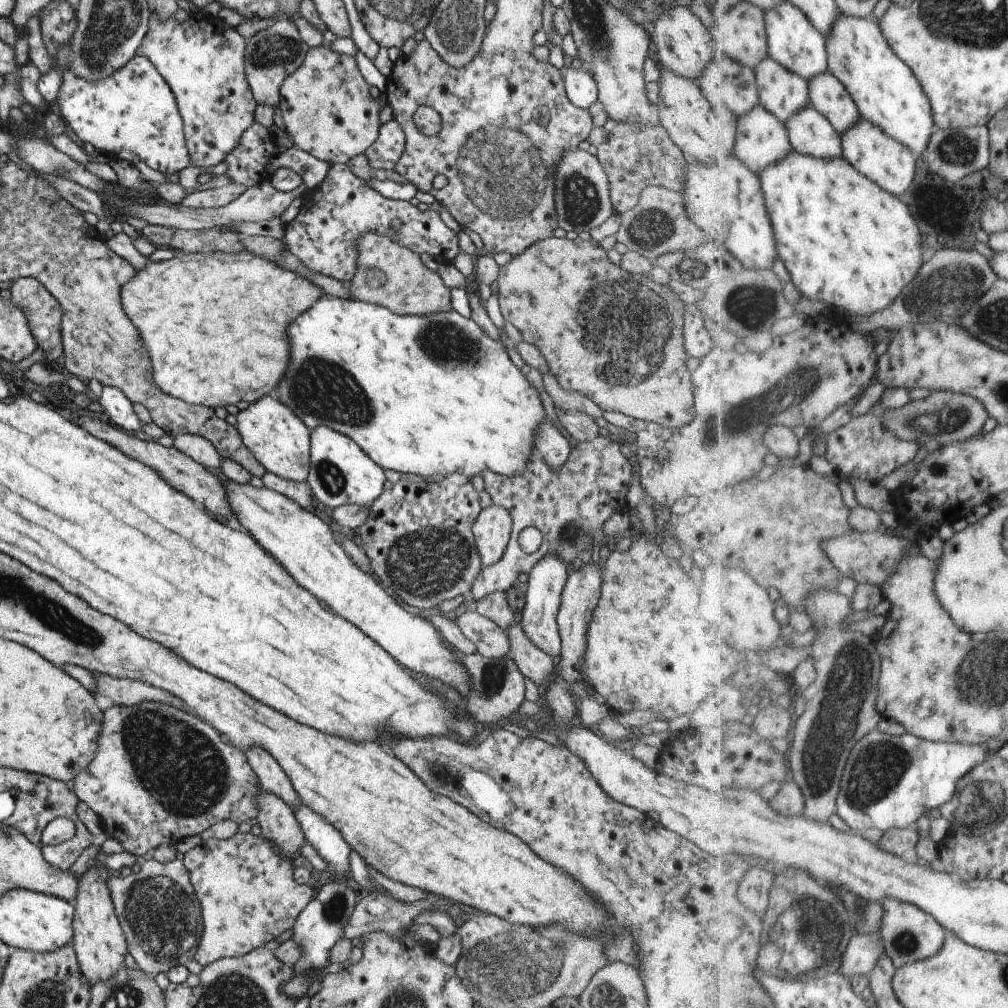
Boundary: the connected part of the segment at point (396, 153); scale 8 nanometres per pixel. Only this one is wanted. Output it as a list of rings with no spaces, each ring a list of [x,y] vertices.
[[[390,119],[389,121],[380,124],[375,142],[373,142],[373,144],[371,144],[365,152],[363,152],[363,156],[367,158],[367,164],[369,164],[373,171],[377,170],[377,168],[381,168],[381,170],[393,171],[395,163],[399,160],[399,157],[403,152],[404,146],[405,134],[403,134],[402,128],[399,128],[399,124],[397,124],[395,120]]]

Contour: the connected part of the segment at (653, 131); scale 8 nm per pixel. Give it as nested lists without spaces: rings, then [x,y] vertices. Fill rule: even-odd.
[[[616,122],[608,132],[605,142],[595,147],[596,159],[601,164],[609,182],[609,198],[615,214],[623,214],[637,204],[639,194],[647,186],[662,186],[669,190],[683,190],[683,178],[687,159],[681,149],[673,144],[665,129],[659,124],[646,127],[640,133],[641,127]]]

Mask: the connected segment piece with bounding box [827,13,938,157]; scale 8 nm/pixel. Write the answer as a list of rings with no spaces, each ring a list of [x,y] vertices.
[[[843,13],[834,24],[833,34],[829,34],[827,39],[829,40],[830,72],[845,85],[862,116],[871,120],[873,124],[879,125],[879,128],[883,128],[883,132],[887,132],[901,144],[905,144],[917,157],[922,156],[938,129],[938,124],[935,124],[934,109],[931,108],[931,99],[927,96],[926,89],[923,88],[922,81],[914,73],[914,69],[894,51],[894,48],[891,48],[890,41],[880,28],[880,22],[872,17],[861,18],[861,16],[847,16]]]

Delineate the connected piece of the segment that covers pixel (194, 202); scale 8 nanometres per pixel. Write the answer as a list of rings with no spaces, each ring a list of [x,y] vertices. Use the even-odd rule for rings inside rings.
[[[229,183],[228,185],[206,190],[190,190],[181,200],[183,207],[196,209],[217,209],[232,201],[235,201],[239,194],[243,194],[247,190],[240,184]]]

